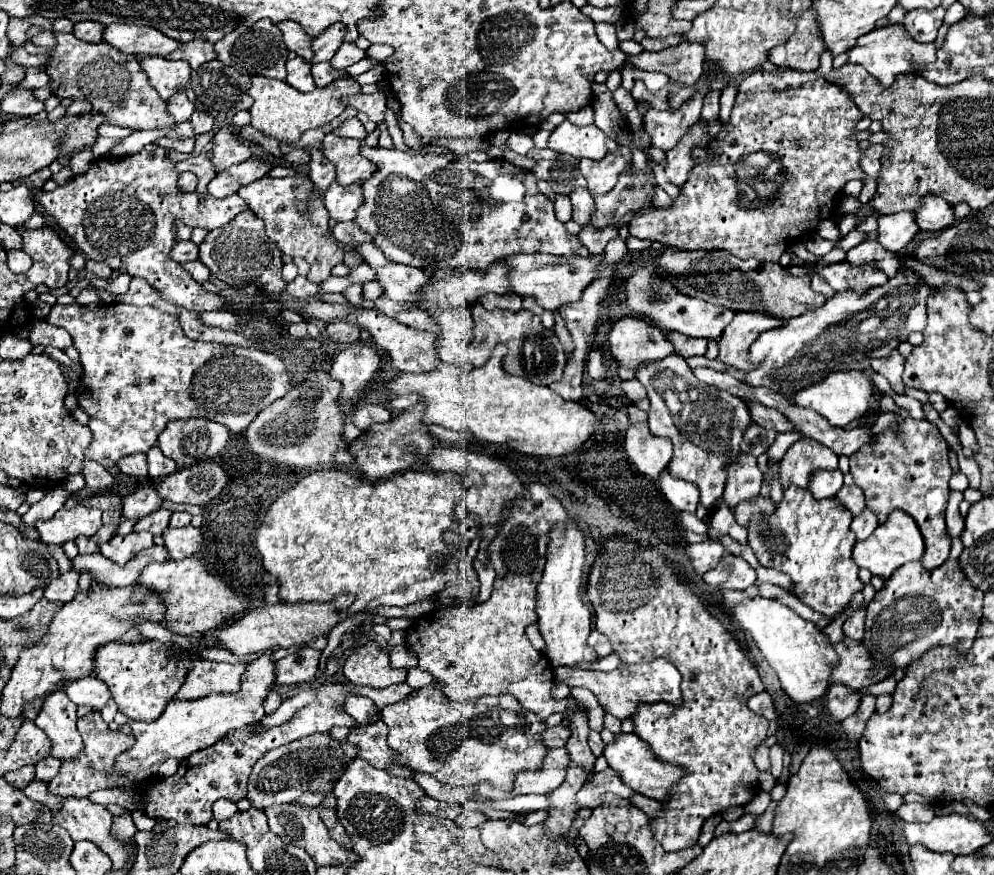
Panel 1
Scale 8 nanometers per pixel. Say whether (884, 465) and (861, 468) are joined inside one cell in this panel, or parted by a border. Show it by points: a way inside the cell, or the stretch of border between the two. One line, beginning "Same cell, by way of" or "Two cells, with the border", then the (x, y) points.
Same cell, by way of (879, 476), (871, 476)

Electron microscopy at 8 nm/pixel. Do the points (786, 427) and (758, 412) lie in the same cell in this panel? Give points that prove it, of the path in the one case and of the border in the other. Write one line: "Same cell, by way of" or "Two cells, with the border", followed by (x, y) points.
Same cell, by way of (781, 420)

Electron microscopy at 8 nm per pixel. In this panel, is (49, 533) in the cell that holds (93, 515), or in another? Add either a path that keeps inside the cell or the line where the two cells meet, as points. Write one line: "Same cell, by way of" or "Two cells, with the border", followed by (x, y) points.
Same cell, by way of (72, 526)

